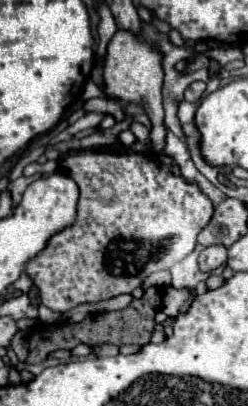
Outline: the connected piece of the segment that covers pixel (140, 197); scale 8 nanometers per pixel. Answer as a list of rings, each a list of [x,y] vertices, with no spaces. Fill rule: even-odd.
[[[142,152],[78,154],[62,160],[62,170],[66,170],[80,188],[76,222],[70,228],[52,236],[48,246],[26,266],[28,276],[40,290],[41,303],[60,314],[68,312],[78,304],[88,302],[88,296],[92,298],[92,302],[100,302],[118,294],[134,292],[144,282],[146,278],[144,272],[152,274],[156,270],[170,268],[172,264],[186,258],[196,246],[196,236],[212,218],[214,208],[210,204],[210,198],[198,188],[198,184],[192,180],[184,180],[182,176],[174,176],[170,168],[152,154]],[[56,266],[60,266],[62,274],[54,270]],[[64,270],[72,272],[74,278],[64,280]]]

